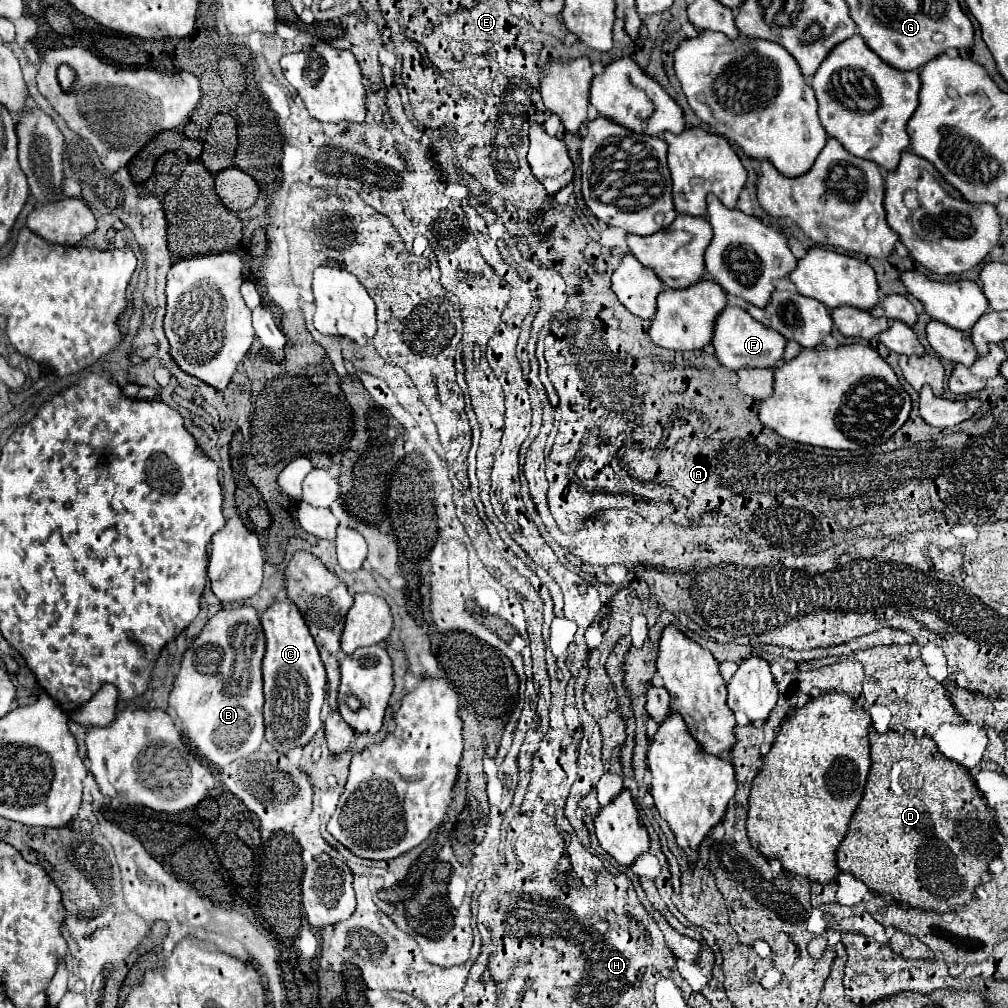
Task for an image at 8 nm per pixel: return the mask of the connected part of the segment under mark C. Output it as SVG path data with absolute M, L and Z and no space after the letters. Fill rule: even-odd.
M276 600L262 616L260 624L266 636L266 654L262 660L264 674L264 722L266 740L278 750L288 752L296 746L306 746L312 736L322 726L320 710L324 704L326 672L320 660L316 642L296 608L296 604L286 600ZM298 720L298 722L294 722Z

